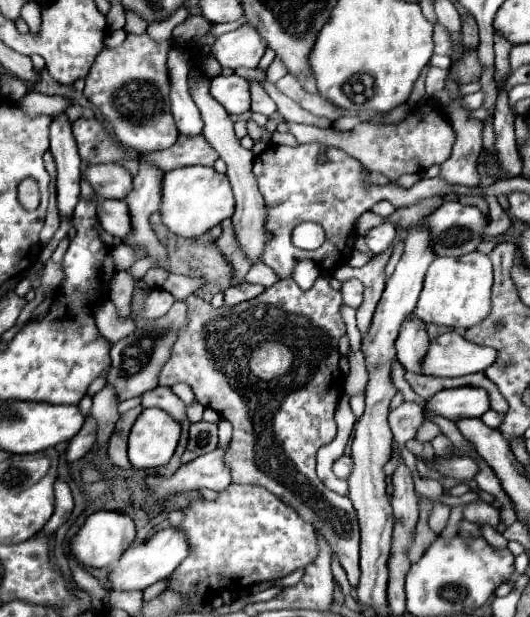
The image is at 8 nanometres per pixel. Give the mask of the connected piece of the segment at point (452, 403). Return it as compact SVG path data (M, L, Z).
M475 387L445 389L425 401L427 417L441 415L451 421L459 421L465 417L481 417L487 409L489 409L487 393Z

